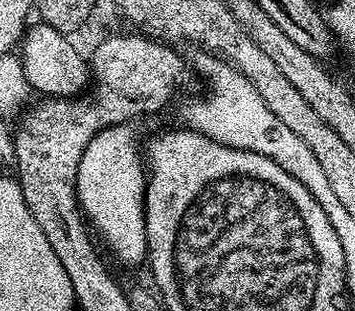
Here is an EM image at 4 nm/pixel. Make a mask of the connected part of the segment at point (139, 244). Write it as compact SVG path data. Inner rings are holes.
M129 124L112 125L102 129L88 143L78 168L78 207L93 232L102 236L102 241L126 265L143 264L146 261L146 182L147 170L140 152L140 141L130 130Z

